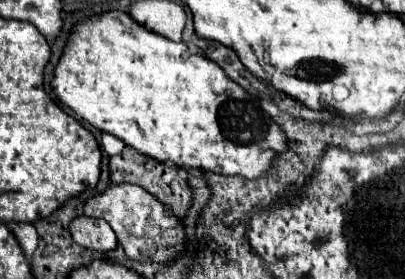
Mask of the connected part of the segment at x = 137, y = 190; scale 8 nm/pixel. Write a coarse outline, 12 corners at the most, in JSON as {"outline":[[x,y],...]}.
{"outline":[[110,183],[84,203],[126,255],[168,263],[184,249],[178,217],[142,187]]}

